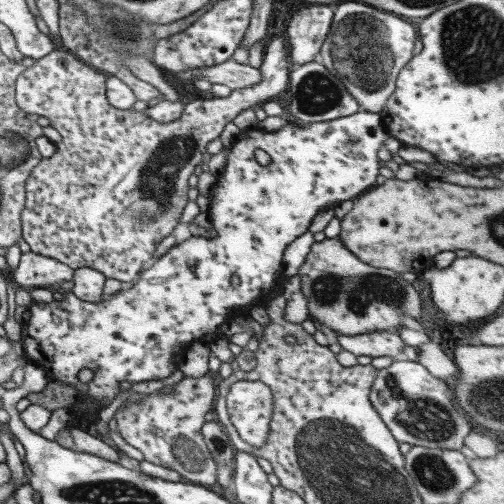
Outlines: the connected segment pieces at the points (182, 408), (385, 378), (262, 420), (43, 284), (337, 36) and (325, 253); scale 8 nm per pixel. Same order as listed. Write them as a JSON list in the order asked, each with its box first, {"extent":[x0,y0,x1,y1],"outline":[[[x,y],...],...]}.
[{"extent":[114,372,216,484],"outline":[[[211,372],[199,378],[183,376],[170,393],[149,393],[128,406],[119,407],[114,412],[118,433],[127,444],[137,448],[147,462],[174,470],[191,482],[213,484],[216,469],[212,467],[210,453],[200,433],[203,415],[213,402],[213,392]]]},{"extent":[368,358,471,450],"outline":[[[406,358],[393,360],[387,368],[378,370],[368,392],[371,406],[398,443],[458,450],[471,428],[462,409],[451,398],[445,382],[435,378],[422,364]]]},{"extent":[226,381,272,447],"outline":[[[239,381],[226,399],[226,411],[238,437],[251,447],[266,443],[272,413],[272,394],[259,381]]]},{"extent":[11,252,73,288],"outline":[[[34,252],[21,253],[18,265],[11,275],[13,283],[30,288],[49,288],[71,280],[73,269],[58,260]]]},{"extent":[321,2,415,113],"outline":[[[339,2],[332,24],[321,44],[321,64],[335,76],[349,96],[367,112],[379,113],[393,93],[401,67],[412,58],[415,30],[389,12],[379,12],[357,2]]]},{"extent":[296,237,422,336],"outline":[[[337,237],[314,242],[296,272],[300,278],[301,294],[307,300],[308,316],[317,326],[333,334],[345,336],[393,331],[404,326],[399,323],[403,314],[419,318],[422,295],[399,273],[386,268],[376,269],[361,262],[344,247]]]}]

